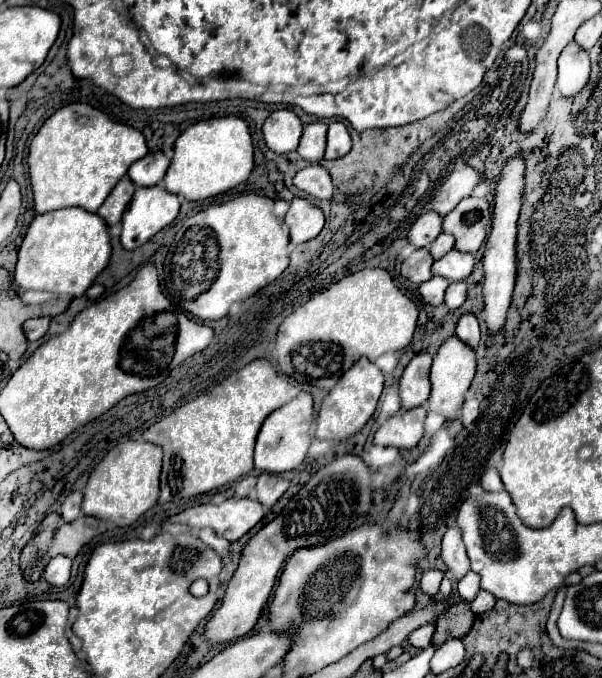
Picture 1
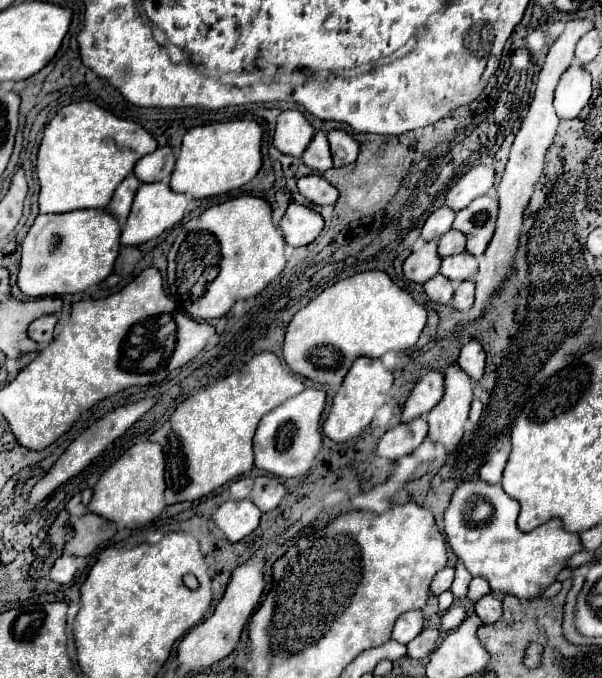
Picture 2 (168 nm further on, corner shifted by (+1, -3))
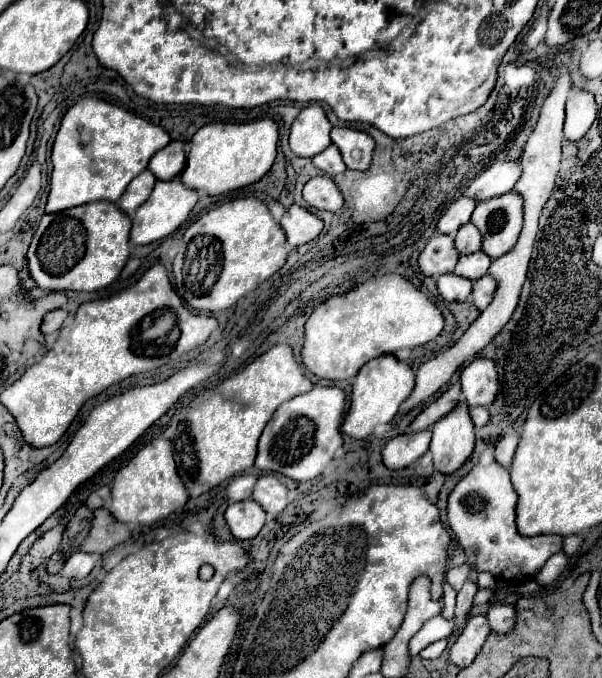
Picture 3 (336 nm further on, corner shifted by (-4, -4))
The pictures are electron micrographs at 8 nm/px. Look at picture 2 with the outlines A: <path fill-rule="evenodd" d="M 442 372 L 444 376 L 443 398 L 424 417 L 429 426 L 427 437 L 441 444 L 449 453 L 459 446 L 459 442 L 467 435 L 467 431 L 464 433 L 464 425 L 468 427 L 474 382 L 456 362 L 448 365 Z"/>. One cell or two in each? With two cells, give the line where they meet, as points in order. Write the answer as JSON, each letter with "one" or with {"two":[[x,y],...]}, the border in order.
{"A":"one"}

